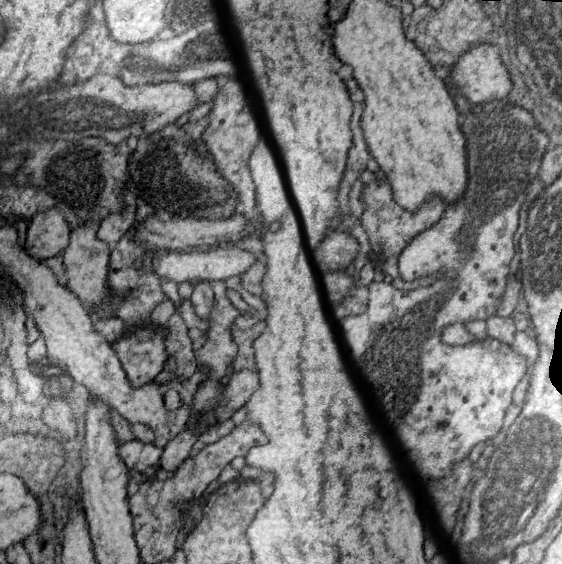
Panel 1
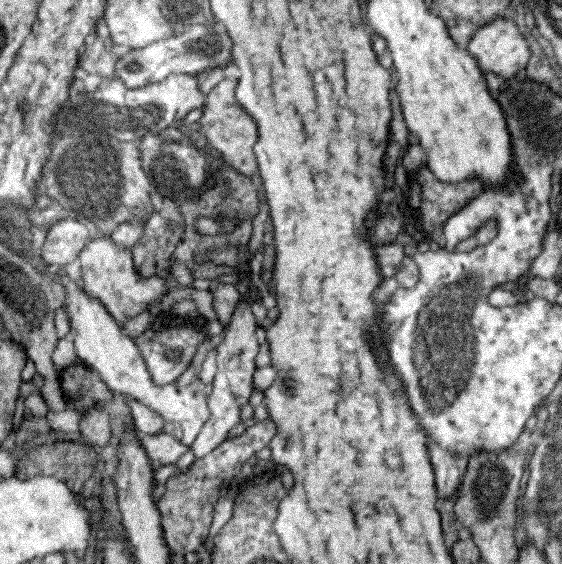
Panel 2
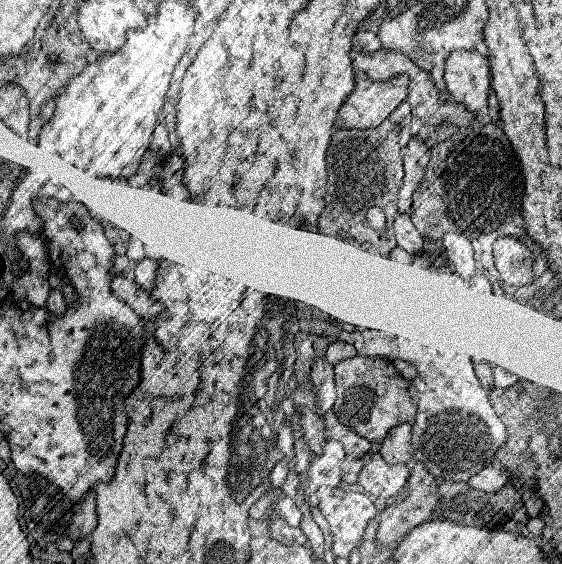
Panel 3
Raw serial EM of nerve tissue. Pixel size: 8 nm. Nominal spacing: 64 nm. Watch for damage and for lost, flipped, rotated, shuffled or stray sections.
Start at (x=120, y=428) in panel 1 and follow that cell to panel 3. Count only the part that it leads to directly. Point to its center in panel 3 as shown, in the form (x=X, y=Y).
(x=395, y=450)

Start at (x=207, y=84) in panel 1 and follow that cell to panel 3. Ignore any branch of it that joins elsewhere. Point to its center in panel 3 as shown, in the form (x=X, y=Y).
(x=367, y=43)

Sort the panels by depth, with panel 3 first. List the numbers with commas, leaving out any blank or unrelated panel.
3, 2, 1

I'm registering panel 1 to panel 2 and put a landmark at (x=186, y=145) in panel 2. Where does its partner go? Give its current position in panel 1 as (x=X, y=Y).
(x=180, y=148)

